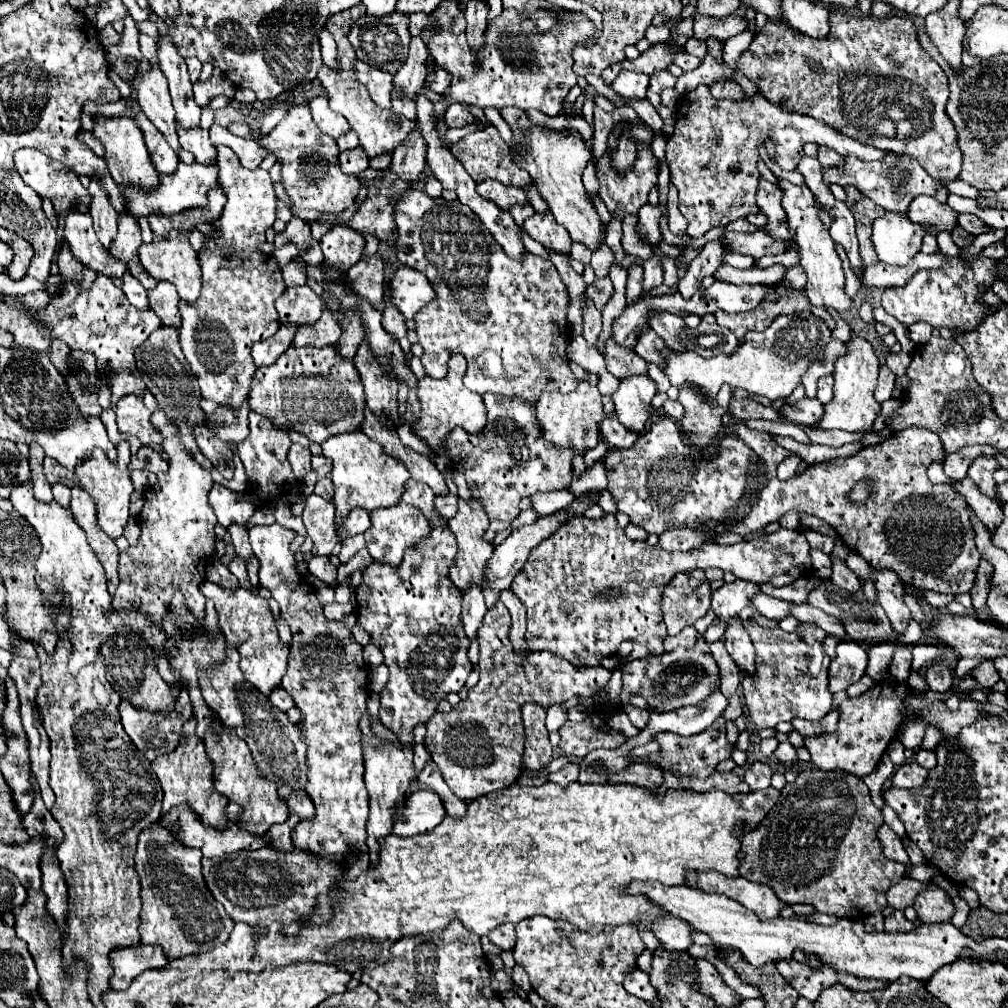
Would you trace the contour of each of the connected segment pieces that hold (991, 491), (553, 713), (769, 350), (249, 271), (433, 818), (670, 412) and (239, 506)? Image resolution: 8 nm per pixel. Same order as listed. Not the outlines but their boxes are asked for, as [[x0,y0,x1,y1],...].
[[967,457,999,499],[545,705,567,733],[663,311,831,401],[179,145,285,409],[393,791,445,835],[663,399,683,421],[209,483,255,527]]

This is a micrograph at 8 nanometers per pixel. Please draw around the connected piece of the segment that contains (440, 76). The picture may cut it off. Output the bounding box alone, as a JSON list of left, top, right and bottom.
[429,67,451,93]

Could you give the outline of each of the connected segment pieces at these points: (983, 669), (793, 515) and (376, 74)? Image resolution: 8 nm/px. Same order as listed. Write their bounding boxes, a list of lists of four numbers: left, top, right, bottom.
[[971,661,999,687],[779,510,799,530],[355,61,393,109]]

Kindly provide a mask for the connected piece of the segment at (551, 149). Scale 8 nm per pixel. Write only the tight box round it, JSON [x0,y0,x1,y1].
[501,107,601,249]

